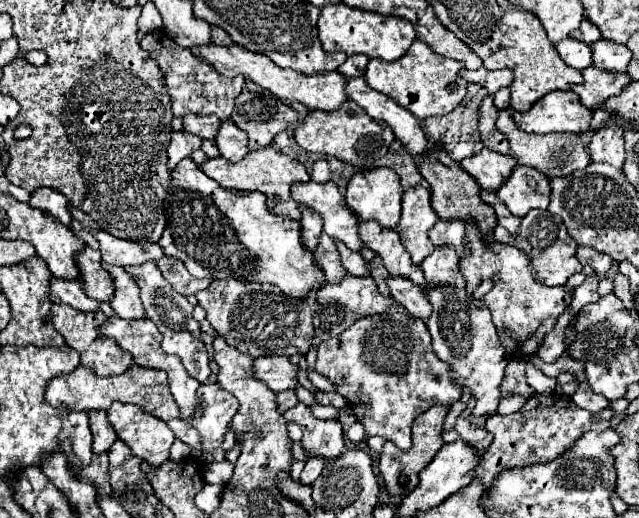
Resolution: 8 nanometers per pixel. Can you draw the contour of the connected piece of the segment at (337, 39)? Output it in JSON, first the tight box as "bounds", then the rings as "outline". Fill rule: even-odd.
{"bounds":[319,3,417,61],"outline":[[[345,3],[325,5],[319,15],[319,39],[323,43],[323,49],[329,53],[333,51],[343,51],[347,55],[363,53],[369,59],[379,57],[383,61],[395,61],[413,45],[415,37],[417,37],[415,29],[407,19],[351,9]]]}

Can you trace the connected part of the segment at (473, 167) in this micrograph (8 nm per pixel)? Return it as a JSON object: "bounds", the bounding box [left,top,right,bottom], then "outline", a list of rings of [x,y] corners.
{"bounds":[461,149,517,191],"outline":[[[487,149],[461,161],[461,167],[483,189],[489,189],[489,191],[497,191],[511,177],[511,171],[515,165],[517,165],[517,159],[513,155],[503,155]]]}

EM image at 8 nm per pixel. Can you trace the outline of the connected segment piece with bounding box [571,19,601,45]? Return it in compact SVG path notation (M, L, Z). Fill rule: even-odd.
M583 19L583 21L581 21L581 27L575 29L575 31L571 33L571 37L573 37L573 39L579 39L579 41L583 41L583 43L587 43L587 45L595 43L597 39L601 39L599 29L597 29L589 19Z

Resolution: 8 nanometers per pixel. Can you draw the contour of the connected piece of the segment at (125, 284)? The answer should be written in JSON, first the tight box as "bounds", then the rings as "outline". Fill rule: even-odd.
{"bounds":[101,261,145,319],"outline":[[[101,261],[101,265],[113,277],[115,293],[109,301],[113,311],[121,319],[141,319],[141,317],[145,317],[143,305],[139,303],[139,289],[135,287],[135,281],[131,281],[129,275],[121,267],[113,267],[113,265],[107,265],[103,261]]]}

